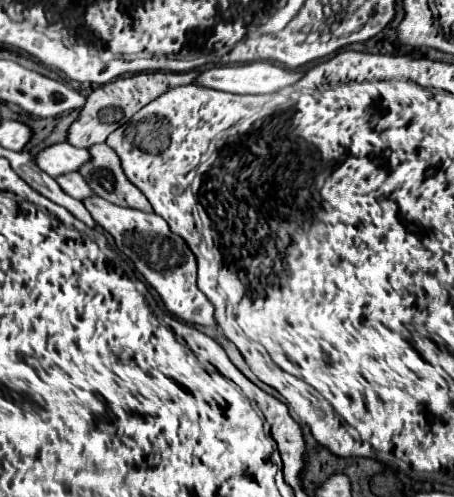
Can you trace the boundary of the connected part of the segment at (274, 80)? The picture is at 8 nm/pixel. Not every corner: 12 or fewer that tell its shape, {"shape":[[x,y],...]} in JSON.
{"shape":[[271,62],[207,68],[193,84],[233,94],[271,94],[303,72]]}

